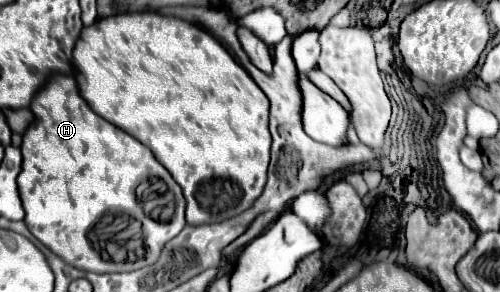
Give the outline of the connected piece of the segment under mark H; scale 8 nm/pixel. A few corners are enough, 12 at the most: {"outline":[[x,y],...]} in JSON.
{"outline":[[75,76],[33,96],[31,234],[87,272],[153,264],[185,198]]}

